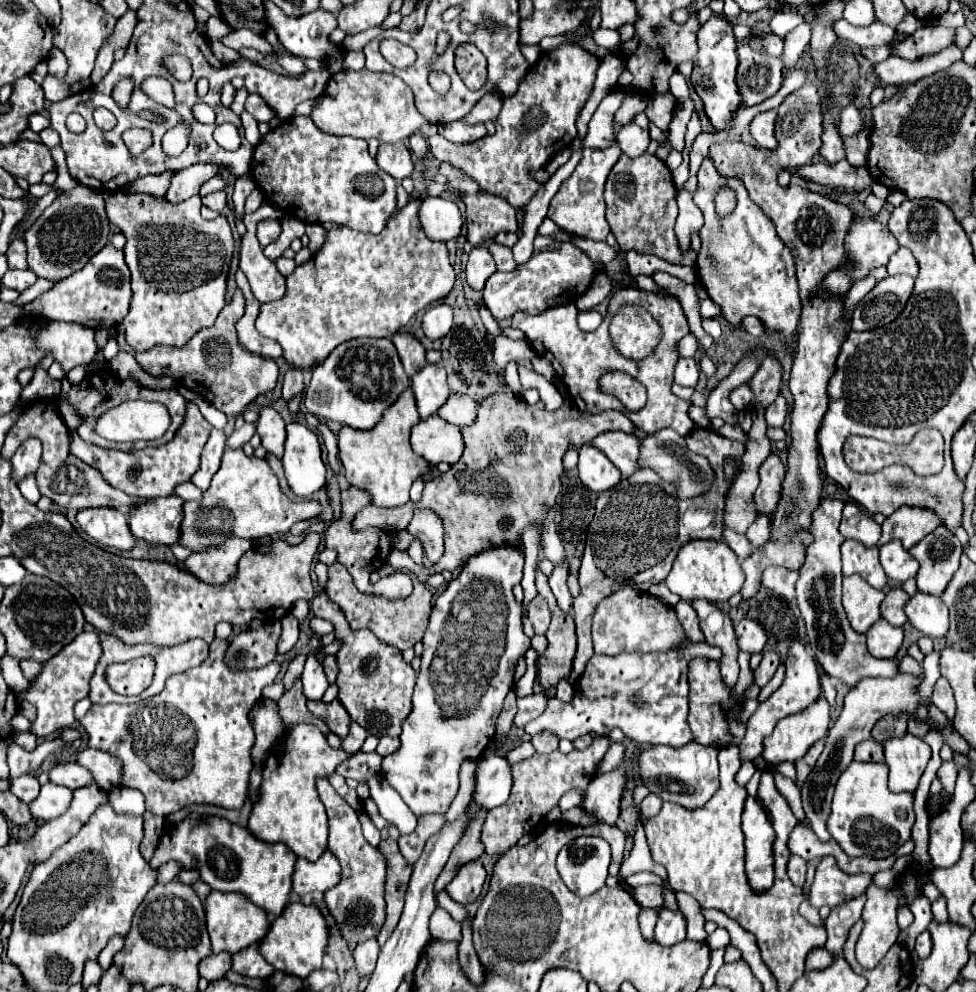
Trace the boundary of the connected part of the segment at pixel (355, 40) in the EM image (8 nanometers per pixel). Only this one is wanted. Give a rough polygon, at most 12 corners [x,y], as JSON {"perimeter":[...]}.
{"perimeter":[[370,28],[356,36],[346,36],[342,50],[362,50],[372,38],[382,34]]}

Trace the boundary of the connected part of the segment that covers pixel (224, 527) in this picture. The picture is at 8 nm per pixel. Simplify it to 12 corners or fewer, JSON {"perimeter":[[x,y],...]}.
{"perimeter":[[226,450],[178,544],[286,534],[320,514],[288,498],[264,458]]}

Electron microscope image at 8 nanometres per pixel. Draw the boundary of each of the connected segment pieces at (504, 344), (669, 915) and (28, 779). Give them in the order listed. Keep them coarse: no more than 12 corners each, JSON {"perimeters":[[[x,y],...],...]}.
{"perimeters":[[[496,336],[496,370],[510,360],[531,360],[537,353],[528,342]],[[664,908],[654,938],[662,946],[686,940],[686,918]],[[36,774],[10,778],[10,792],[30,804],[38,798]]]}

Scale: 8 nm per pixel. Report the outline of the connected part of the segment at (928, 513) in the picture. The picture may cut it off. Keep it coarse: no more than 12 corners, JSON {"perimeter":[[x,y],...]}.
{"perimeter":[[902,506],[882,524],[878,546],[910,550],[942,520],[934,510]]}

